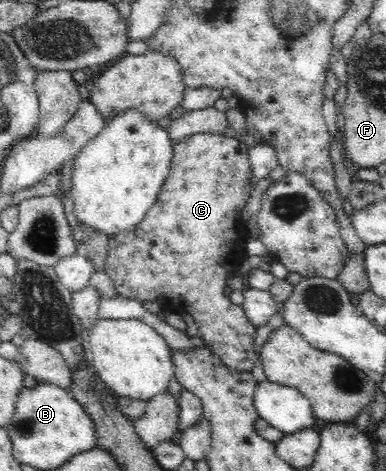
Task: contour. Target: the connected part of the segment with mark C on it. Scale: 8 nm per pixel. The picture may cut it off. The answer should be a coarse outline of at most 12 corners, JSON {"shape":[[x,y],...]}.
{"shape":[[241,138],[173,144],[138,228],[112,236],[119,295],[194,317],[251,372],[256,328],[224,295],[254,195]]}

